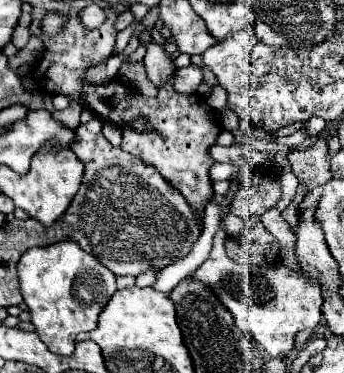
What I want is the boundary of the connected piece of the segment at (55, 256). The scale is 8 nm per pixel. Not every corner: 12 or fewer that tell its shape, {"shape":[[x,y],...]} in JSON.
{"shape":[[74,241],[28,249],[20,293],[42,343],[72,355],[116,275]]}

